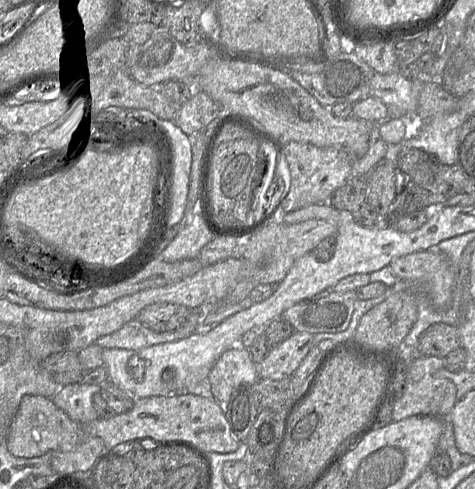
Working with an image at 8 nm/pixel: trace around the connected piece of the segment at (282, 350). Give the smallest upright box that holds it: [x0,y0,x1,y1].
[256,332,314,379]

